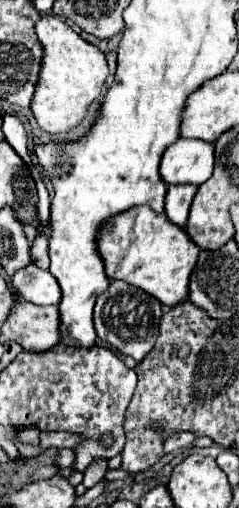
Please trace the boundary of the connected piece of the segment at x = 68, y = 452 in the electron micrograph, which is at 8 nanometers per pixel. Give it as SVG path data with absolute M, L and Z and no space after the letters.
M62 448L58 449L58 456L55 461L55 465L60 468L70 467L75 460L75 454L71 449Z

